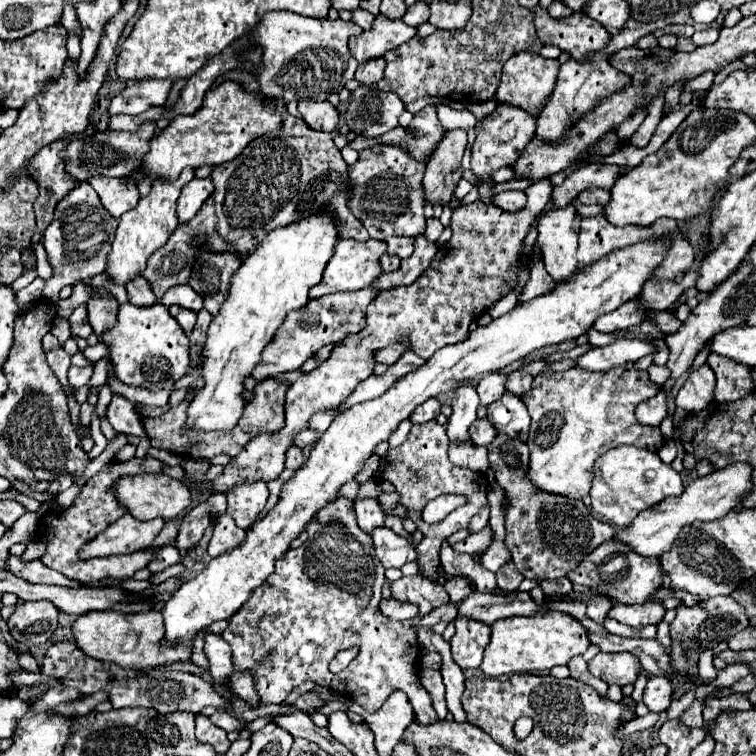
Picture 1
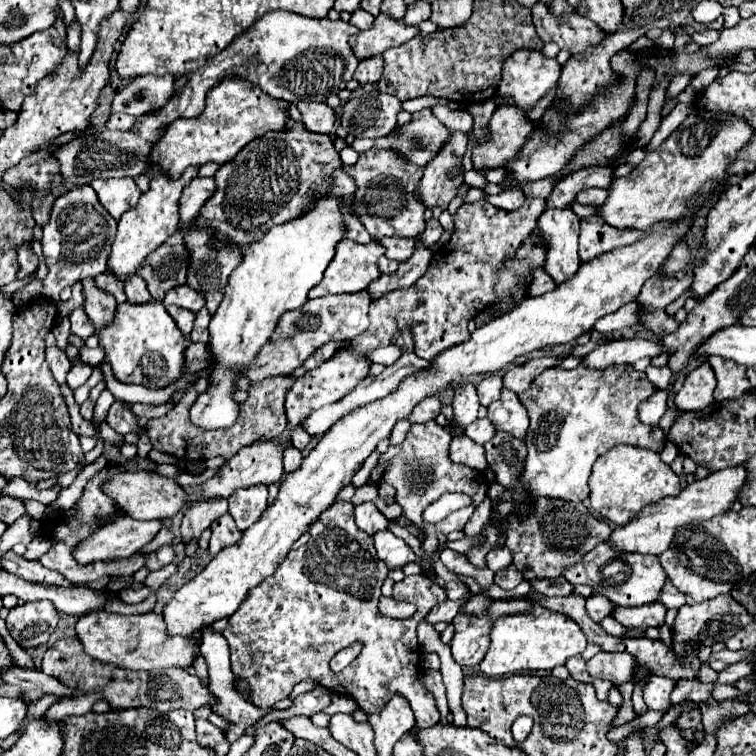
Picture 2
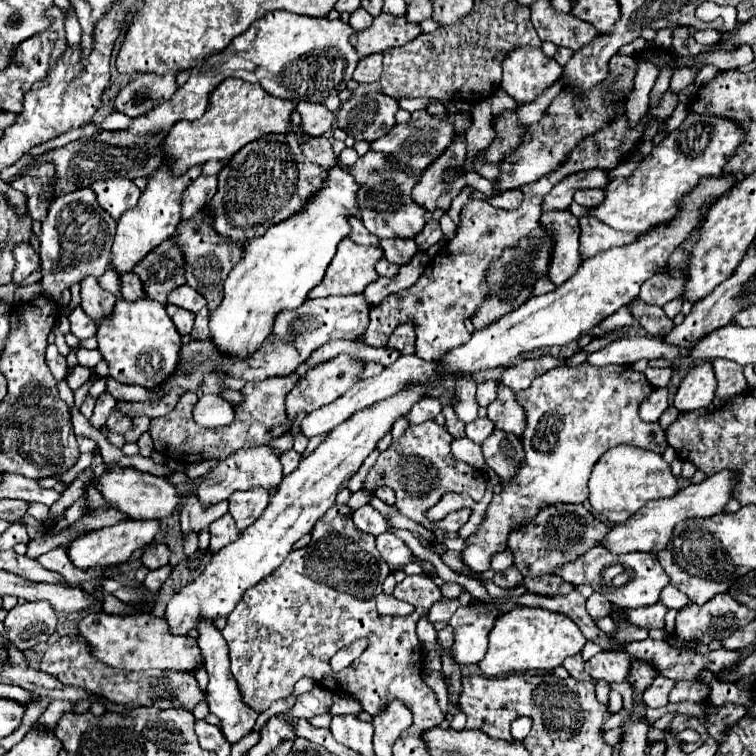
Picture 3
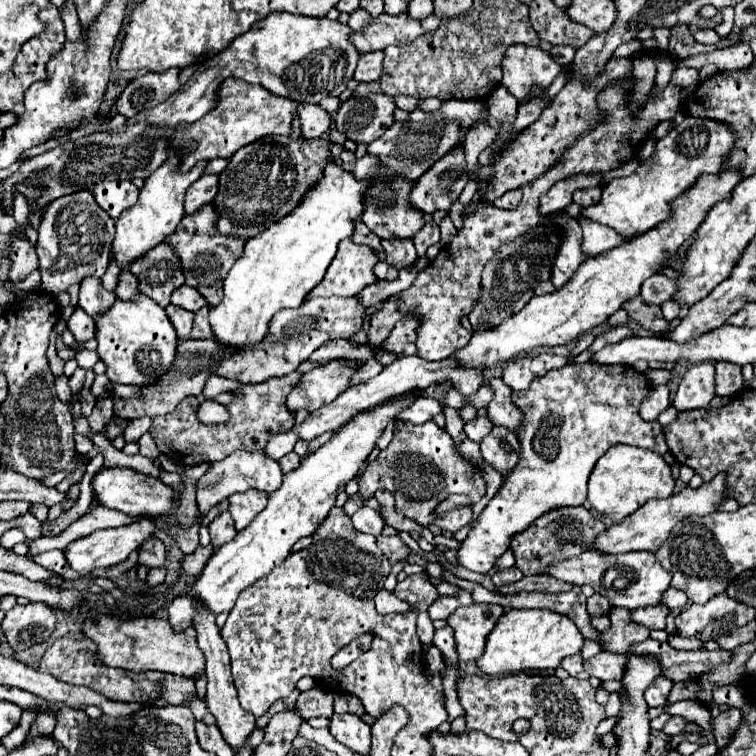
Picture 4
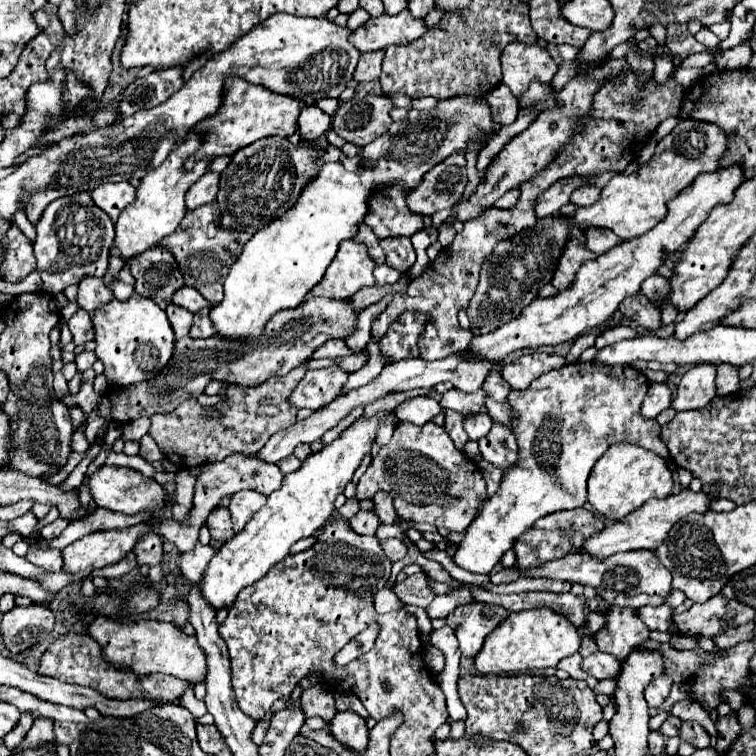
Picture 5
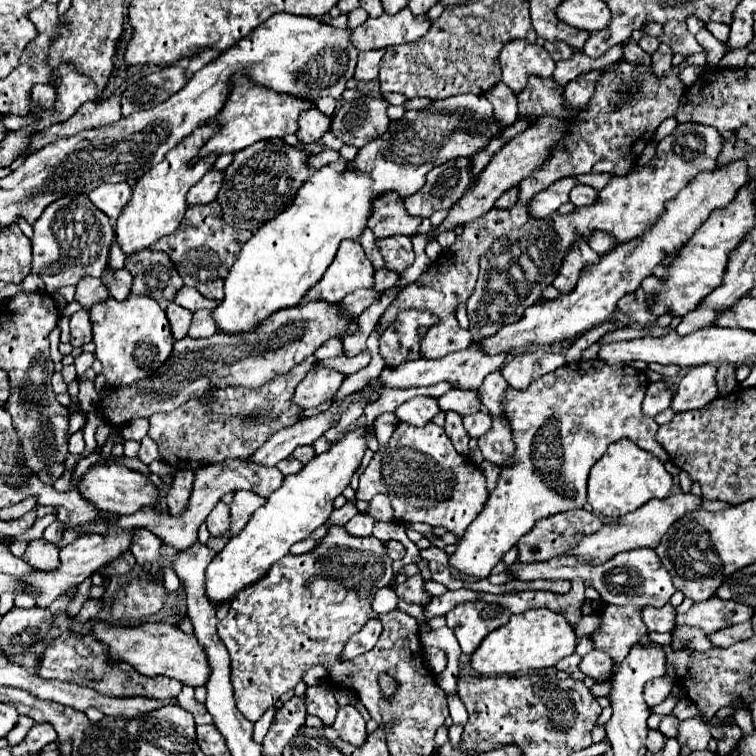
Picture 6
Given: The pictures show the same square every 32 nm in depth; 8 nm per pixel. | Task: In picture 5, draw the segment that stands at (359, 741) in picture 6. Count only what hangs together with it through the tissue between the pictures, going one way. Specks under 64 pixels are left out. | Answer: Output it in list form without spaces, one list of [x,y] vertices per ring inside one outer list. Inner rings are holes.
[[[342,710],[336,714],[336,718],[330,724],[330,730],[334,732],[336,740],[342,744],[362,752],[368,744],[368,728],[366,720],[360,718],[354,710]]]

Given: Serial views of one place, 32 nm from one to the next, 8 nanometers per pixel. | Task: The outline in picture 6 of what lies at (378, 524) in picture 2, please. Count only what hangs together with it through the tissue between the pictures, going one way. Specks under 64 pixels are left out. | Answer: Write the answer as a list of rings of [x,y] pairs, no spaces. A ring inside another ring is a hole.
[[[356,514],[350,522],[346,522],[344,530],[346,530],[350,536],[362,538],[362,536],[370,536],[370,534],[372,534],[372,526],[374,526],[374,518],[370,518],[370,516],[366,516],[366,514]]]

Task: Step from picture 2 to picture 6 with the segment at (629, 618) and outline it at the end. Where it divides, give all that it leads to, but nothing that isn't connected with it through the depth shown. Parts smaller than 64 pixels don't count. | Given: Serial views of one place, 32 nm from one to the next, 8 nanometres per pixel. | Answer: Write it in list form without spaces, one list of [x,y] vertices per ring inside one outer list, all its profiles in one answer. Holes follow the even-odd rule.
[[[672,604],[664,608],[642,608],[642,618],[648,632],[672,632],[676,626],[676,610]]]

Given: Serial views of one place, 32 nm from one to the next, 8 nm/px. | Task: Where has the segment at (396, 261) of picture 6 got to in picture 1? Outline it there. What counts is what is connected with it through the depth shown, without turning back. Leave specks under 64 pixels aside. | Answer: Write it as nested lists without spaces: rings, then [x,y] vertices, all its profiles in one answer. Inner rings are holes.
[[[392,236],[392,238],[386,238],[384,242],[386,242],[386,246],[388,246],[388,254],[390,254],[390,256],[396,256],[396,258],[400,258],[400,260],[406,260],[408,256],[412,256],[414,238]]]

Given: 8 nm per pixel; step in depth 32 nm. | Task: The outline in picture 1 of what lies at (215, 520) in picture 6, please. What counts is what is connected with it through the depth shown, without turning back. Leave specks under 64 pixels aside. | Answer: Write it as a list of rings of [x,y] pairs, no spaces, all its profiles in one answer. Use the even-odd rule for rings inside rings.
[[[222,514],[214,522],[214,534],[212,534],[212,540],[210,540],[210,546],[208,546],[208,554],[212,558],[220,556],[222,552],[242,544],[244,536],[246,536],[246,530],[238,528],[230,514]]]

